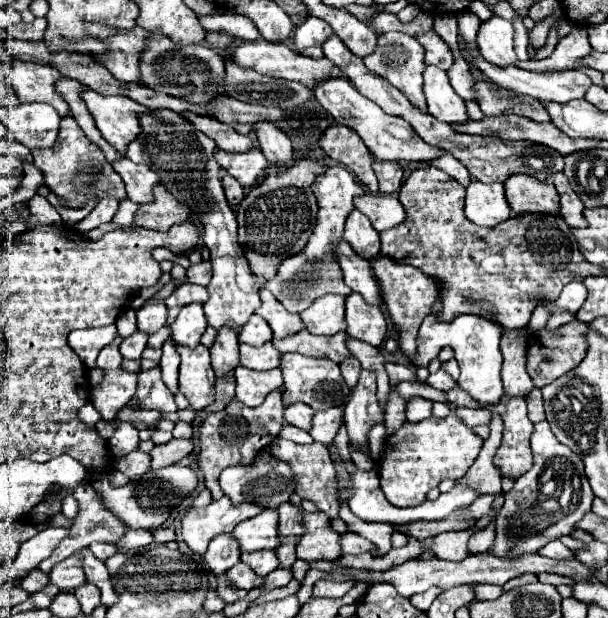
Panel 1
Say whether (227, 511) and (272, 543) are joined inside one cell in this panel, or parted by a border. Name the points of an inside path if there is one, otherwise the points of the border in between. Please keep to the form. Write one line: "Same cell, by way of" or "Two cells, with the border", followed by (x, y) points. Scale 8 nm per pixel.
Two cells, with the border (231, 532), (241, 522), (259, 515), (265, 509)

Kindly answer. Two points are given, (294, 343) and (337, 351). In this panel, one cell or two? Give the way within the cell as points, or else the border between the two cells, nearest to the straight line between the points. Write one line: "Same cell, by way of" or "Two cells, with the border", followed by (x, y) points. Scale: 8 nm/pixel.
Same cell, by way of (318, 345)

